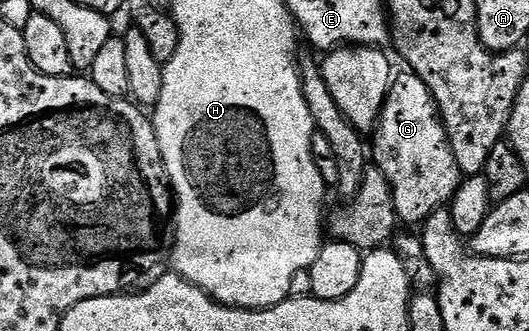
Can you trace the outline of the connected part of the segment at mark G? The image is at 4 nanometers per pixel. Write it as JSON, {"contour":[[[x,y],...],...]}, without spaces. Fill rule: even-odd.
{"contour":[[[404,72],[394,75],[391,91],[387,93],[387,103],[383,105],[383,111],[379,114],[379,124],[373,131],[373,162],[378,173],[387,177],[396,215],[402,221],[404,218],[407,222],[422,224],[433,211],[446,207],[455,195],[455,189],[461,181],[459,165],[451,151],[451,141],[447,139],[447,129],[439,117],[439,107],[435,104],[435,98],[429,92],[425,80],[421,80],[415,74]]]}

